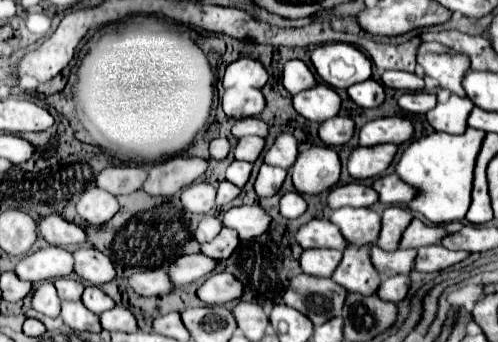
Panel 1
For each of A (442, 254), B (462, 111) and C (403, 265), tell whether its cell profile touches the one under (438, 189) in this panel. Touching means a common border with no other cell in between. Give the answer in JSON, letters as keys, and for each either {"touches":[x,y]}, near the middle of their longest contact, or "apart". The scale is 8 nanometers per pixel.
{"A":"apart","B":{"touches":[449,132]},"C":"apart"}

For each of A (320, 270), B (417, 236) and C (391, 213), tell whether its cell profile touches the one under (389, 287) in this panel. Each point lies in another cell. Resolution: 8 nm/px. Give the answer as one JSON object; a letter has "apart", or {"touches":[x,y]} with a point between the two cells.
{"A":"apart","B":"apart","C":"apart"}

